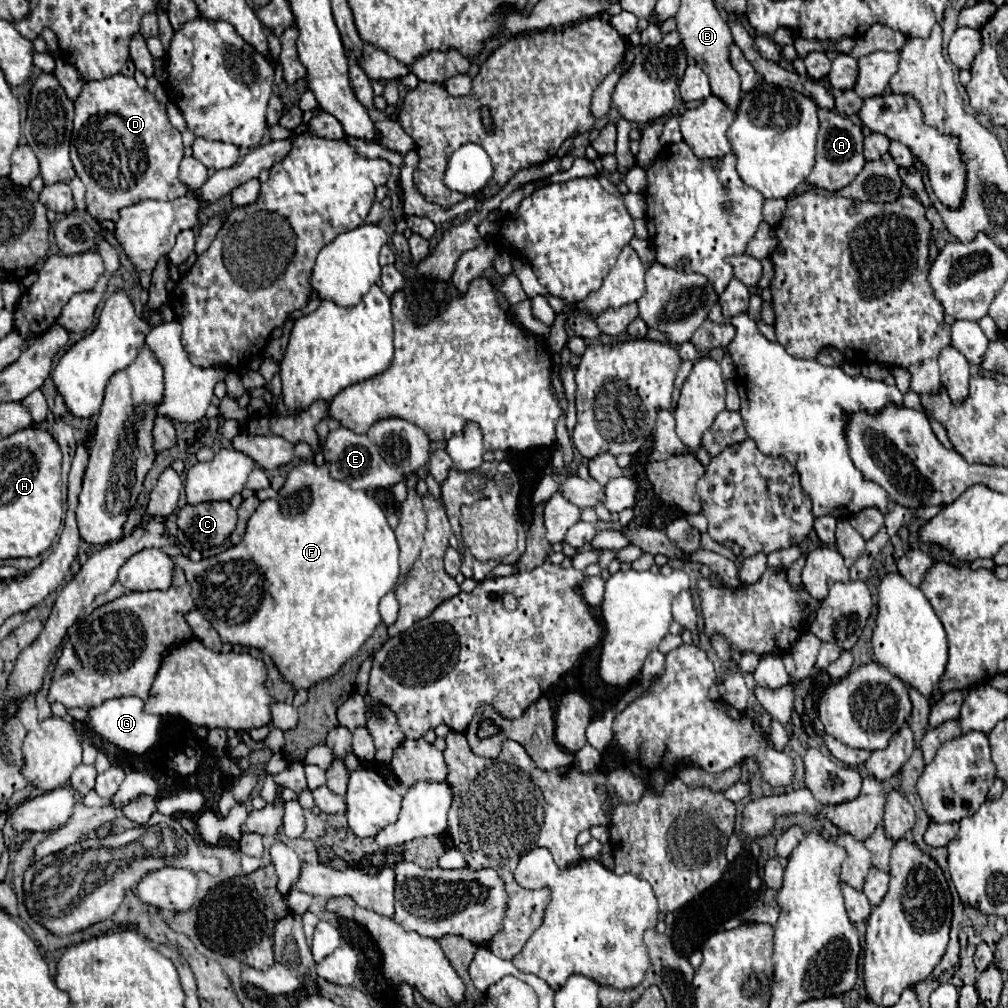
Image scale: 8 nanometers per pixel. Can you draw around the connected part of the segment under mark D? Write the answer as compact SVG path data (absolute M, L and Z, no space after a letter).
M115 74L111 78L105 78L101 82L85 82L81 96L75 100L75 128L73 128L73 136L71 136L71 162L73 168L77 172L77 176L81 178L81 182L85 184L85 202L87 202L87 212L95 218L95 220L117 220L119 218L119 208L123 206L133 206L141 200L153 198L153 200L173 200L179 196L187 196L191 190L187 184L181 182L179 178L179 164L183 160L183 142L181 142L181 132L175 130L169 122L167 116L167 106L163 102L159 102L155 98L155 94L151 94L147 88L137 86L135 78L127 78L123 74Z

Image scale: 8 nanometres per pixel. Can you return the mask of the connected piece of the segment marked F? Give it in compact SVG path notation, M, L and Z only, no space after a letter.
M309 460L297 464L289 472L283 488L279 490L279 500L265 500L265 502L259 504L255 514L249 518L247 532L245 532L241 544L231 546L229 550L225 550L217 556L211 556L211 558L203 558L199 562L191 562L187 556L175 556L173 562L175 562L175 566L185 568L185 576L191 584L191 588L193 588L191 594L193 594L193 600L197 604L197 610L201 610L203 616L211 622L211 626L217 630L221 640L229 642L229 644L253 646L253 648L259 648L261 652L269 654L273 658L273 662L277 664L277 668L281 670L283 678L289 680L297 690L299 688L309 688L309 686L333 676L363 646L363 642L373 634L373 630L381 622L381 616L377 612L379 600L387 592L395 590L395 586L399 584L399 576L401 576L399 546L397 546L397 540L395 540L395 532L389 528L387 516L385 516L383 508L379 506L379 502L373 496L369 496L365 490L353 490L345 482L335 480L329 474L329 464L327 462L323 466L317 466L315 462L309 462Z

